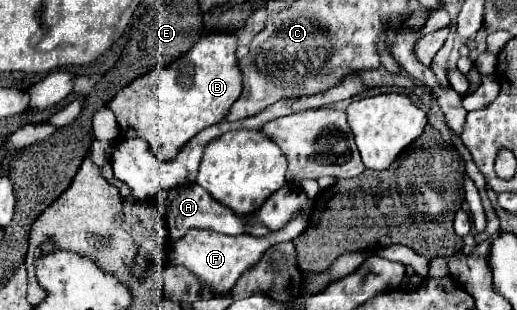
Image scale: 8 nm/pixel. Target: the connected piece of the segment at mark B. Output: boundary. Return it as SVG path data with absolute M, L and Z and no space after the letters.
M210 32L170 66L148 72L122 88L108 102L120 130L124 134L138 134L152 146L154 154L172 160L192 136L208 126L220 124L230 106L238 100L242 92L242 74L238 70L236 48L238 38L234 34Z

